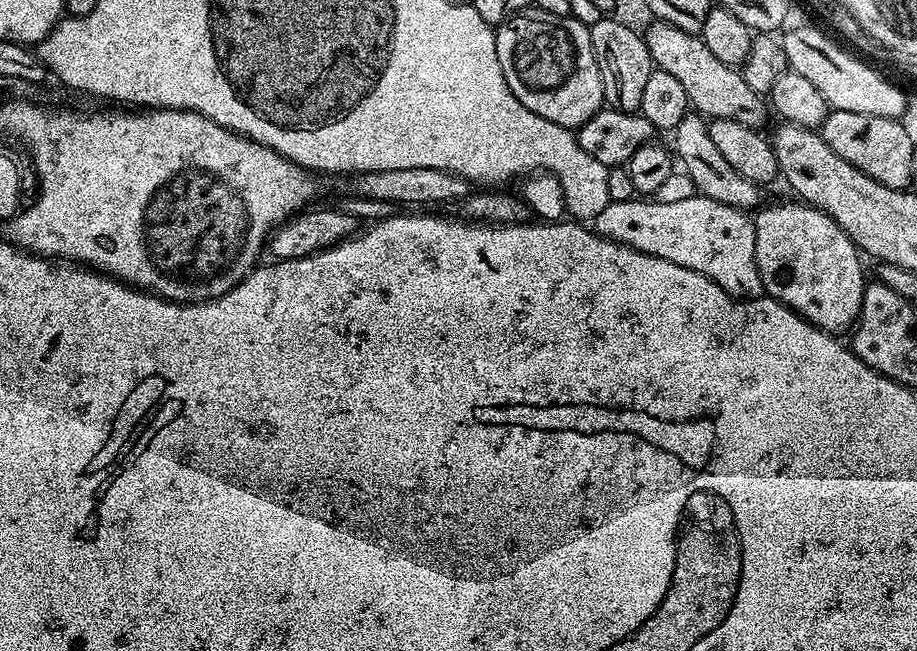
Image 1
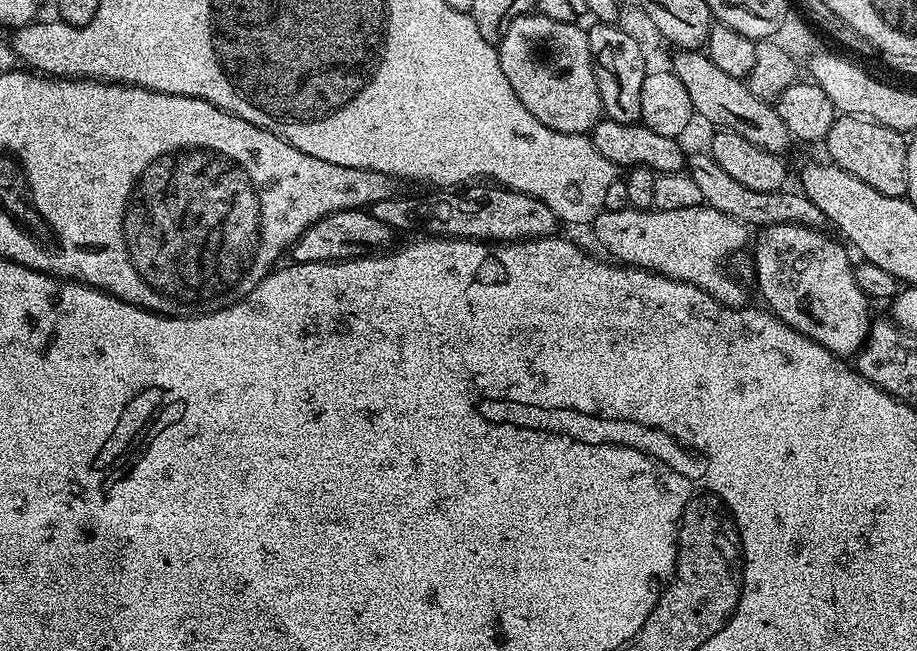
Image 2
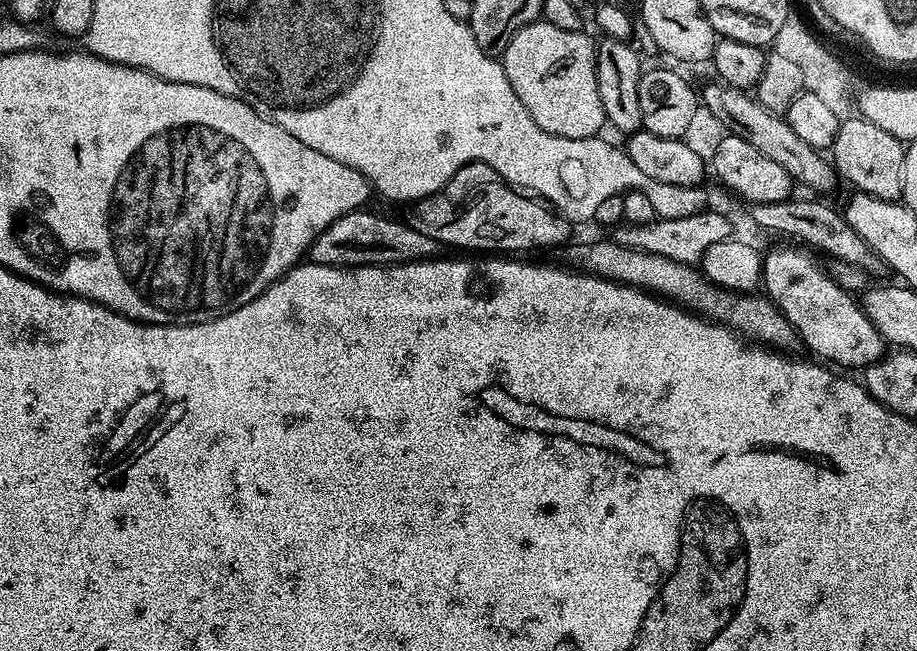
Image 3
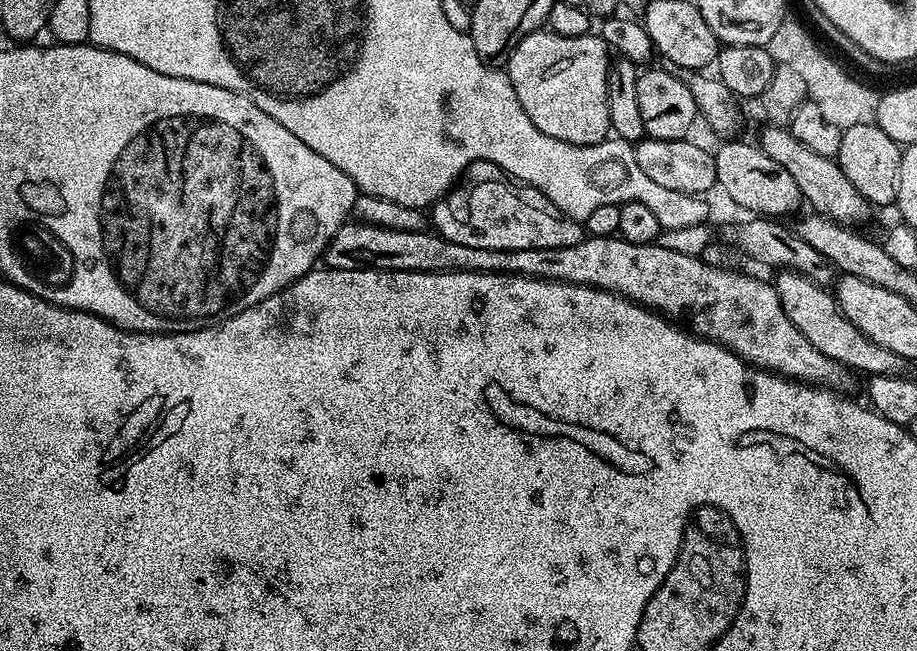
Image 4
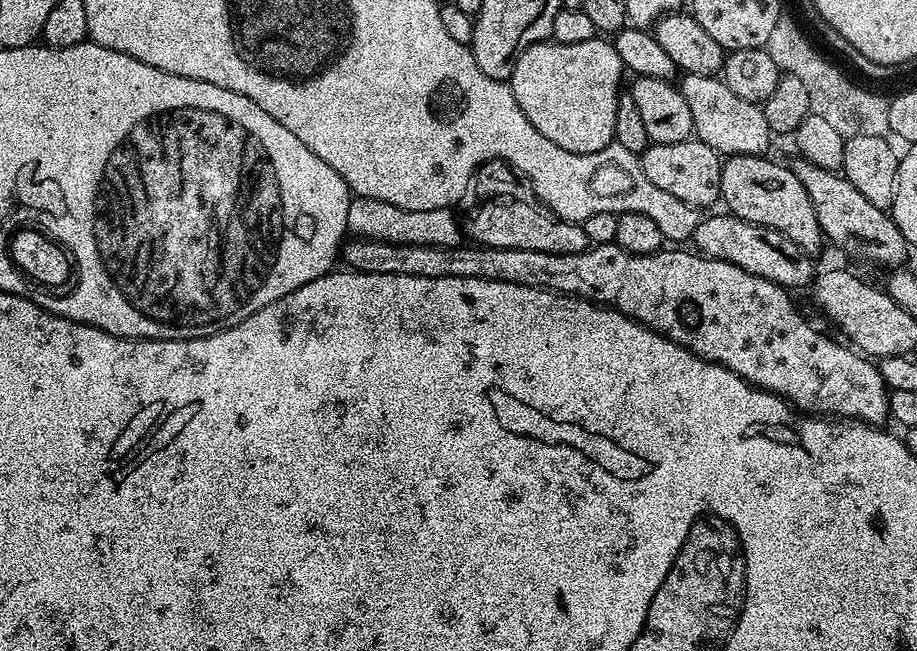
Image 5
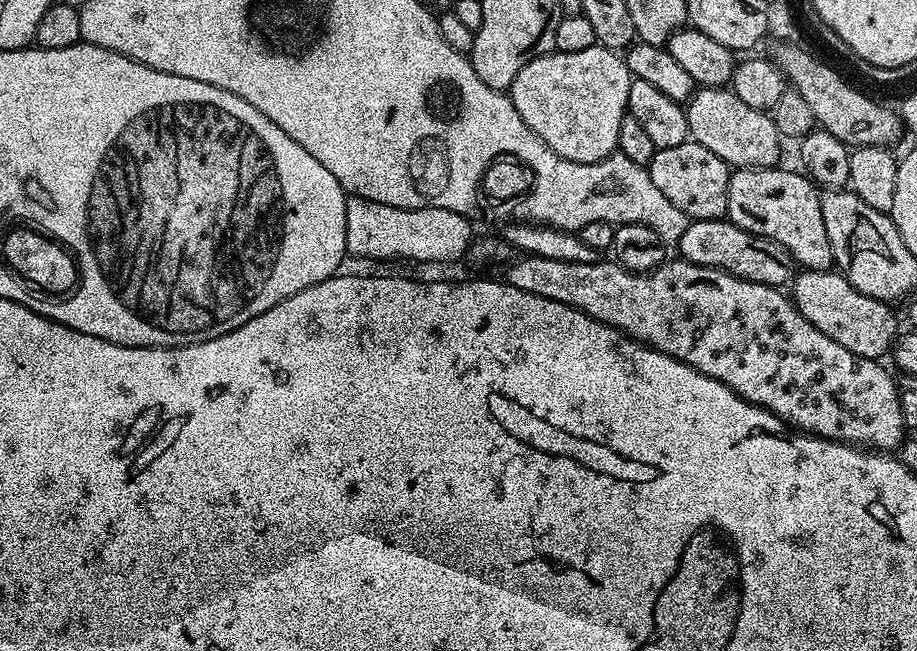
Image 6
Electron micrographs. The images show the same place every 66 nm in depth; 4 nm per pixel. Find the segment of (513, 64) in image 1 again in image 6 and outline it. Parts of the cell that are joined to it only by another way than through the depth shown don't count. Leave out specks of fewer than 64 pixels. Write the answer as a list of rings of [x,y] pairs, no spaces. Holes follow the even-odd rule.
[[[596,43],[586,50],[574,50],[573,52],[551,51],[546,56],[536,56],[522,70],[518,70],[518,78],[514,78],[510,89],[510,95],[514,102],[514,110],[522,114],[522,122],[554,154],[566,158],[570,162],[602,162],[607,156],[617,151],[618,129],[621,128],[628,111],[628,95],[634,77],[626,66],[623,55],[612,52],[609,48],[603,48]]]

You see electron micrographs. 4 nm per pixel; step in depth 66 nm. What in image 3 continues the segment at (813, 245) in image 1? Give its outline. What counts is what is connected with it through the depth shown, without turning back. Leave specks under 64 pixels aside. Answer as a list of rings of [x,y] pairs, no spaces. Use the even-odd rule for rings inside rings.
[[[784,243],[786,244],[781,248],[772,248],[768,253],[767,251],[763,253],[762,288],[768,299],[776,304],[780,313],[788,319],[790,326],[796,332],[799,343],[805,344],[813,352],[813,354],[811,353],[813,357],[840,370],[848,370],[844,368],[863,370],[883,358],[886,354],[886,342],[876,333],[876,327],[865,314],[861,301],[853,293],[843,289],[830,276],[825,265],[823,263],[820,265],[815,260],[816,256],[807,247],[795,246],[796,248],[791,248],[791,243]]]

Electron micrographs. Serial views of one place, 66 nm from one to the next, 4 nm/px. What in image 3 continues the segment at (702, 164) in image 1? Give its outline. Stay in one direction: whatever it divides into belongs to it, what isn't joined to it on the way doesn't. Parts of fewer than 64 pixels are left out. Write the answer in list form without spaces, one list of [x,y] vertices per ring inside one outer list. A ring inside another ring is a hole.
[[[789,198],[782,202],[753,205],[750,210],[752,211],[752,218],[760,227],[778,234],[784,233],[790,236],[788,238],[792,240],[796,237],[799,239],[797,240],[799,243],[830,255],[833,261],[840,260],[849,265],[860,267],[871,276],[885,272],[886,265],[866,246],[866,242],[858,237],[857,232],[846,222],[839,209],[834,210],[826,204],[816,201],[819,200],[816,198],[808,198],[812,200],[796,199]]]

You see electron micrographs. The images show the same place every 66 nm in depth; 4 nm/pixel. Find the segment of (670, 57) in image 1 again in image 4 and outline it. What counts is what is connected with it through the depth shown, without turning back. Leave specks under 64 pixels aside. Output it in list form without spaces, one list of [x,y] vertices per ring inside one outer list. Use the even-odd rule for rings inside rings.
[[[764,126],[760,132],[758,146],[770,158],[774,158],[778,166],[786,166],[786,170],[790,170],[803,203],[813,213],[828,216],[837,223],[847,226],[860,226],[858,224],[867,218],[870,211],[868,201],[862,198],[862,194],[858,194],[858,190],[854,190],[853,184],[848,181],[846,174],[842,174],[833,157],[814,154],[810,146],[802,146],[802,142],[798,142],[798,138],[794,138],[791,130],[784,126]]]

